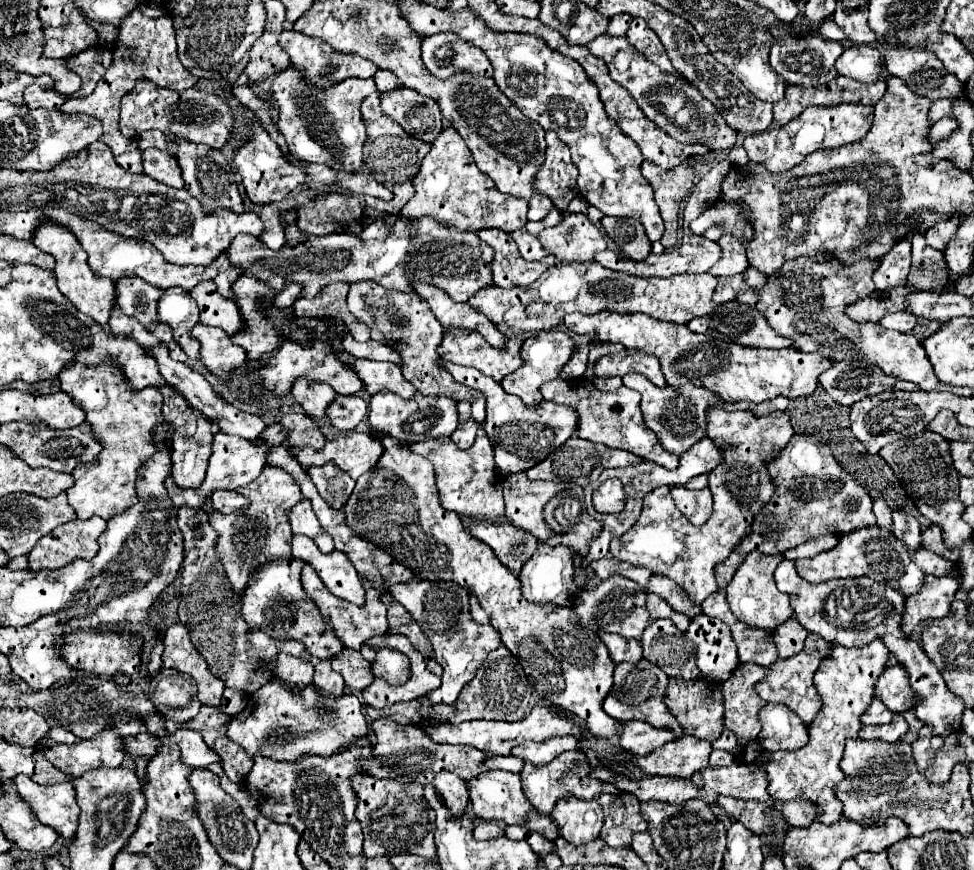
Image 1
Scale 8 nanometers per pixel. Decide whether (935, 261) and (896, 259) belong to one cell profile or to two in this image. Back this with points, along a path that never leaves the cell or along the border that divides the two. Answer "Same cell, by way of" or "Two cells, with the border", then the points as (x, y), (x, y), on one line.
Two cells, with the border (909, 239), (912, 246), (912, 262), (909, 274)

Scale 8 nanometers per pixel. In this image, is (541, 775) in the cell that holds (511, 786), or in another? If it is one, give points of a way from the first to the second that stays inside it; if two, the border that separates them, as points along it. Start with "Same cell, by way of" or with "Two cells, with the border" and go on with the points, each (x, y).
Two cells, with the border (520, 773), (522, 789), (527, 800), (539, 812), (542, 812), (542, 815), (551, 815)

